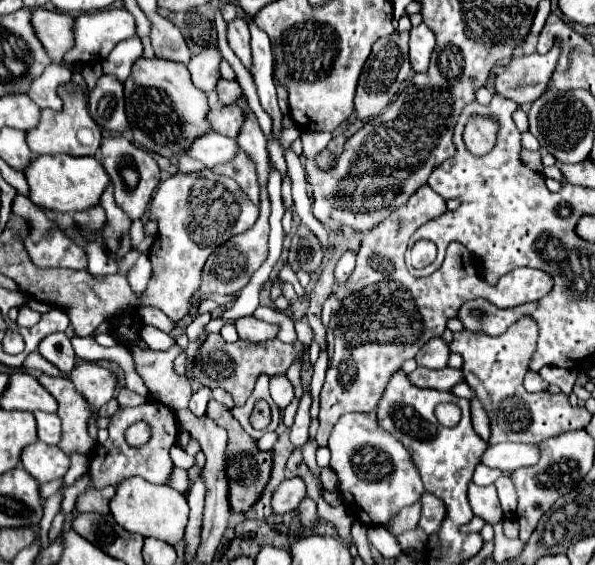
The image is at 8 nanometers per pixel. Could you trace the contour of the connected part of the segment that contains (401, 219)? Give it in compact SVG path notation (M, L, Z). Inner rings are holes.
M421 187L405 207L399 207L389 219L379 223L373 231L369 231L361 243L361 249L357 253L357 267L349 281L335 289L335 293L325 301L323 305L323 325L327 327L327 343L329 343L329 367L325 385L321 389L321 411L319 411L319 431L317 431L317 443L321 447L327 445L329 433L337 419L345 413L353 411L375 411L377 399L381 397L389 377L407 361L413 359L421 345L425 345L429 339L439 337L449 319L457 317L459 307L463 307L471 299L487 299L493 305L521 305L527 301L539 301L553 289L551 275L545 275L545 271L539 269L515 269L513 273L507 273L495 287L487 285L479 275L477 267L473 263L471 253L458 242L451 242L446 250L443 267L439 267L429 277L411 277L403 253L407 249L407 241L411 233L427 223L429 219L435 219L447 211L445 199L439 197L431 187Z

